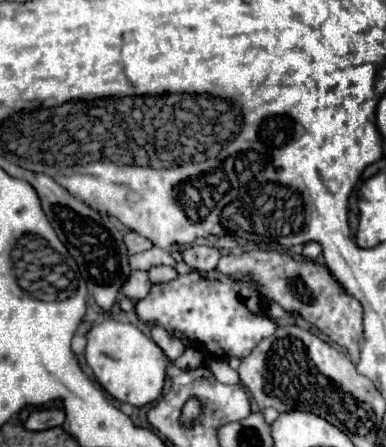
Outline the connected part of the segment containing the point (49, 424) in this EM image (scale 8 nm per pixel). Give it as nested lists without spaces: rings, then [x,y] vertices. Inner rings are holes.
[[[50,408],[50,410],[38,410],[34,414],[30,414],[30,418],[26,420],[26,428],[28,430],[48,430],[48,428],[56,428],[64,422],[64,410],[62,408]]]

